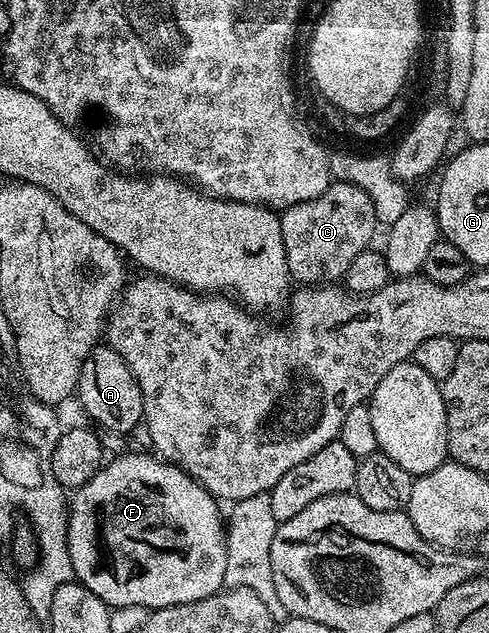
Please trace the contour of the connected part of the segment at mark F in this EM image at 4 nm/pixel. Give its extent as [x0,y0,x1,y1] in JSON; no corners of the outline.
[67,451,227,609]

